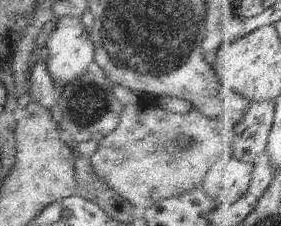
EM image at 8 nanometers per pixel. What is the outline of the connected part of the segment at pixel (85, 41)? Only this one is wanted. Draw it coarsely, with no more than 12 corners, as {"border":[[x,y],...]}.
{"border":[[80,17],[58,18],[49,33],[53,81],[76,82],[95,54]]}

